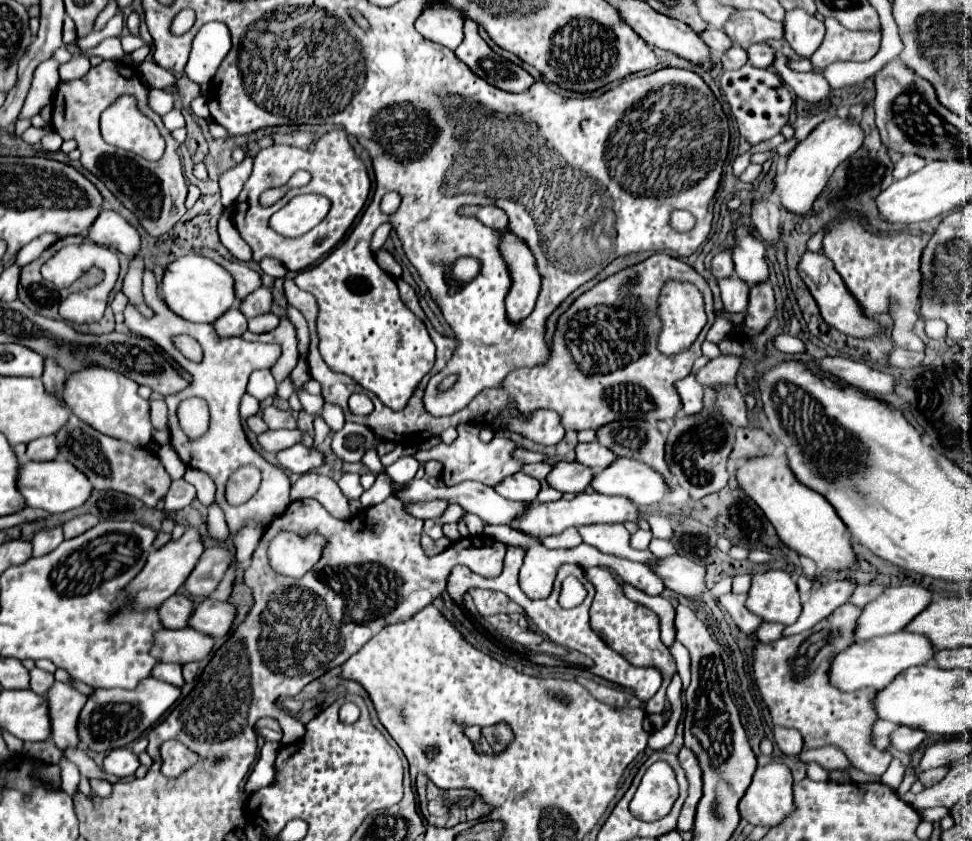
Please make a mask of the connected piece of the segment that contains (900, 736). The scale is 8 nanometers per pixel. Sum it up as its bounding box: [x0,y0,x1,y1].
[892,726,928,752]

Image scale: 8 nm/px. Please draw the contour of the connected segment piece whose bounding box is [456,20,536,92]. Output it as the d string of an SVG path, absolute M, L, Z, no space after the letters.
M466 20L464 34L466 38L456 48L456 56L482 80L506 92L526 92L536 82L522 66L506 66L504 58L480 38L476 22Z

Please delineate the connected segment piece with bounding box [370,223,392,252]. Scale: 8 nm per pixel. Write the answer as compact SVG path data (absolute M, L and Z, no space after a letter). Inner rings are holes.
M384 223L380 227L376 229L372 236L371 240L371 250L373 252L376 252L376 250L383 247L385 241L389 237L390 231L392 230L392 227L389 223Z

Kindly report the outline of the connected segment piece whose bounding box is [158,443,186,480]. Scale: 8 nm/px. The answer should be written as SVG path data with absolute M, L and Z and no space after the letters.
M170 443L159 447L158 458L164 464L164 468L166 468L166 472L170 474L172 480L178 480L178 478L184 476L186 464L180 460L180 456L177 455Z

